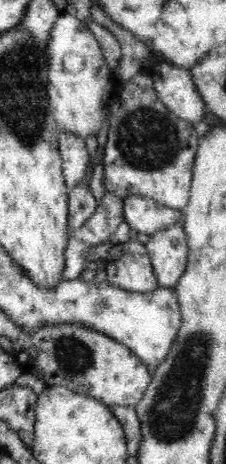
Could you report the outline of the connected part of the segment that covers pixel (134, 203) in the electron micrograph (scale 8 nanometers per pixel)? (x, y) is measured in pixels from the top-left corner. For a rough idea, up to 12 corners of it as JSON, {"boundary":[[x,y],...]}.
{"boundary":[[141,196],[123,199],[124,222],[151,236],[184,224],[181,210]]}

